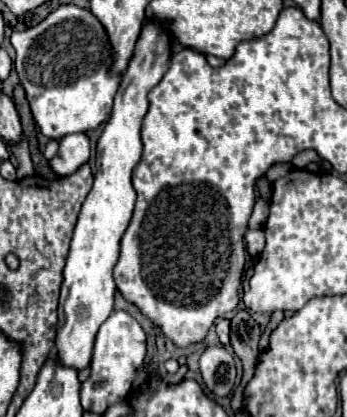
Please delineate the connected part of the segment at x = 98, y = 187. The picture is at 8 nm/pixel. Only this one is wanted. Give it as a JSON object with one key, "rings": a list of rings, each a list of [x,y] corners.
{"rings":[[[145,21],[135,53],[123,75],[119,91],[115,95],[115,105],[111,119],[107,121],[99,141],[97,141],[97,173],[93,187],[83,201],[79,221],[71,239],[71,251],[63,271],[63,287],[59,299],[59,331],[57,331],[57,355],[61,363],[69,367],[83,369],[91,361],[93,341],[101,323],[113,311],[113,267],[119,259],[119,241],[131,221],[135,207],[135,189],[131,185],[133,167],[141,159],[141,121],[147,113],[147,95],[163,79],[169,69],[171,49],[169,33],[157,23]]]}

